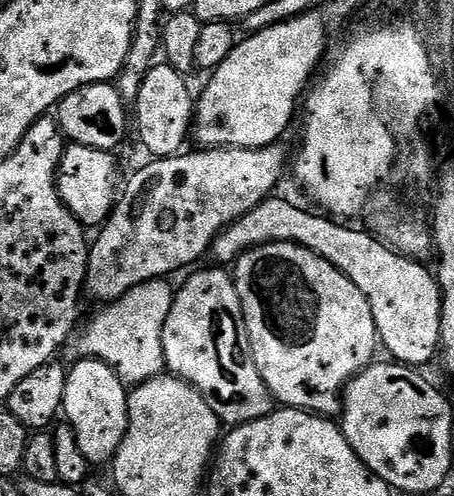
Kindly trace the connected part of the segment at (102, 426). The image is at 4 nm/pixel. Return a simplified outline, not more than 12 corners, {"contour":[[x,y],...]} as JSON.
{"contour":[[76,361],[62,415],[88,465],[110,465],[129,388],[105,362]]}

